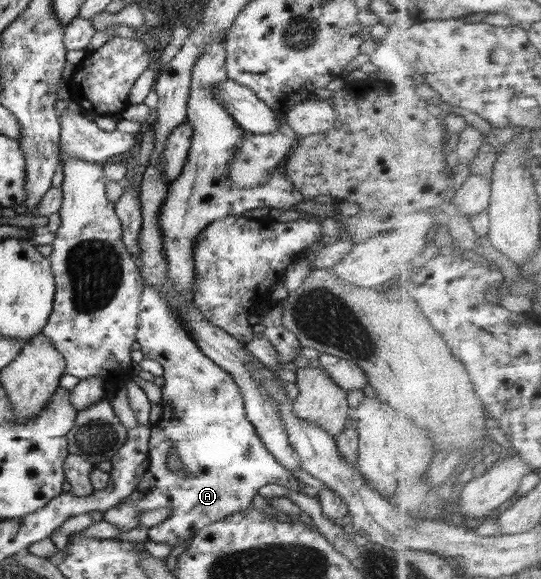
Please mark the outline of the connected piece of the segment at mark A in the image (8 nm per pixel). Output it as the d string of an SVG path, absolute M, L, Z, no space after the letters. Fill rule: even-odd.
M145 289L141 297L140 307L143 307L139 315L139 326L136 334L136 341L141 345L140 350L144 357L157 361L163 367L162 399L159 405L163 408L160 418L151 429L148 449L148 467L143 479L139 481L137 489L131 495L125 497L115 508L104 512L104 520L119 527L122 531L130 531L137 527L137 516L141 510L157 509L167 507L171 514L160 524L149 528L147 540L157 543L167 543L172 548L189 542L189 546L195 534L207 527L210 523L215 523L229 515L241 513L245 509L252 507L253 497L259 493L261 487L277 483L285 487L287 491L302 491L306 488L298 481L298 478L287 471L265 447L261 437L257 435L254 425L247 419L244 409L244 400L241 396L239 386L235 380L211 361L196 346L191 339L184 321L177 316L177 312L168 305L170 301L151 289ZM175 453L179 461L183 463L185 471L189 473L187 477L181 477L177 472L169 470L167 459Z

